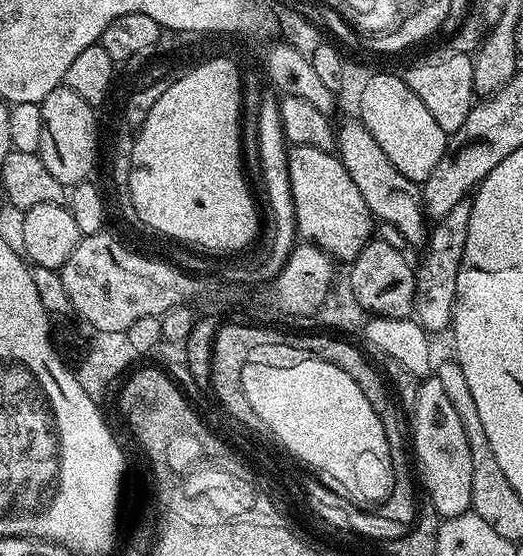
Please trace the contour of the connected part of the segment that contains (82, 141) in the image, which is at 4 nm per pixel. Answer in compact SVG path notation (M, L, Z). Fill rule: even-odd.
M60 85L40 103L42 112L42 144L40 159L50 171L50 176L65 188L77 186L91 179L92 169L96 166L96 114L97 111L78 92L68 86Z

